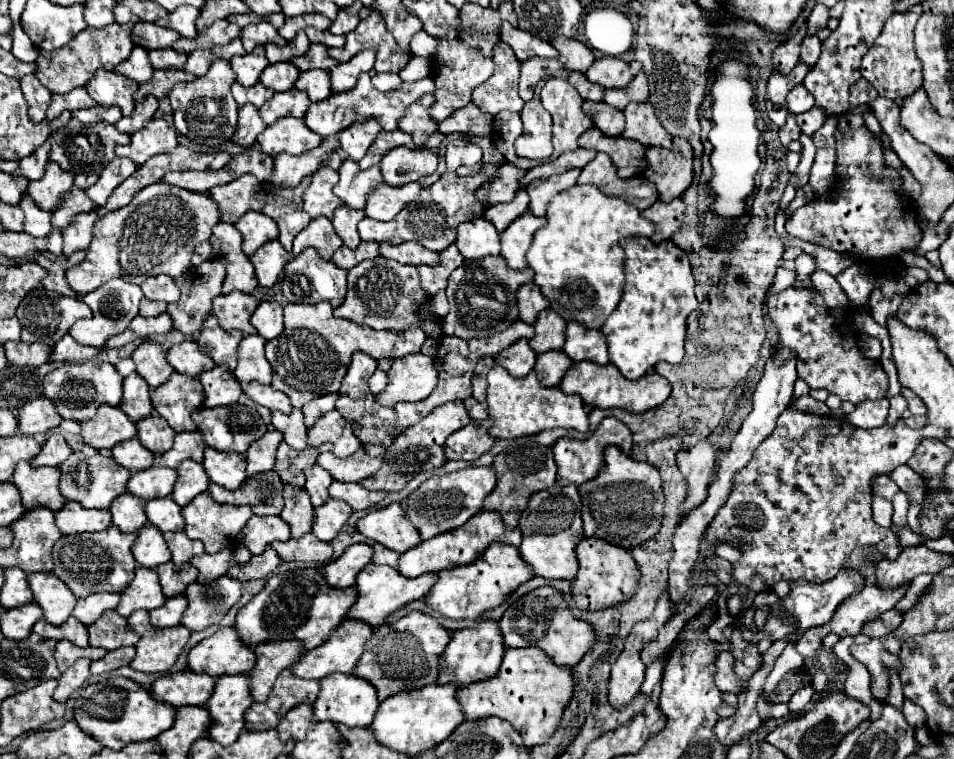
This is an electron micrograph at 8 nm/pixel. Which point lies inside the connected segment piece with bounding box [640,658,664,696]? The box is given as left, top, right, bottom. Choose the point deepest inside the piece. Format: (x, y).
(654, 673)

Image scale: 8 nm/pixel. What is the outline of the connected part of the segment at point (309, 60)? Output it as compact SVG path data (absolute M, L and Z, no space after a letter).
M310 44L308 52L300 58L294 58L292 64L298 68L298 70L312 70L312 68L322 68L322 70L332 70L338 62L334 62L328 52L328 48L324 44Z

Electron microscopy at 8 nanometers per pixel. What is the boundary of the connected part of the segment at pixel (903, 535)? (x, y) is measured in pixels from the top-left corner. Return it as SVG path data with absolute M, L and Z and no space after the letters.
M902 528L902 530L900 530L900 536L898 536L898 542L900 542L902 548L908 548L908 546L918 544L920 538L918 538L914 532L910 532L910 528Z

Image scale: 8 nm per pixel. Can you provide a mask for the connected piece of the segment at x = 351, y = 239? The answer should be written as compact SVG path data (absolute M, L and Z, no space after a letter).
M340 206L336 208L336 212L334 212L334 218L332 218L334 230L336 230L336 234L342 238L342 242L344 242L350 250L356 250L356 248L360 246L360 236L358 236L356 224L358 224L362 218L364 218L364 212L348 210L348 206Z

